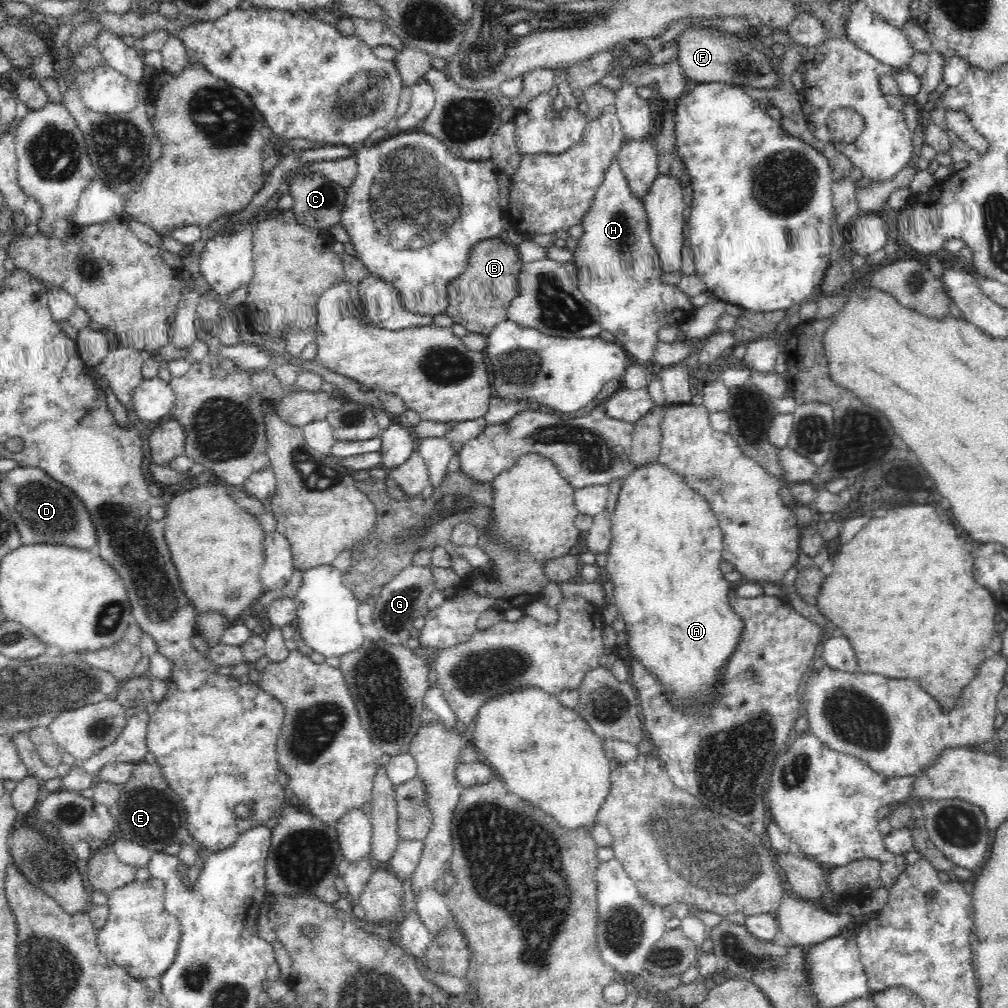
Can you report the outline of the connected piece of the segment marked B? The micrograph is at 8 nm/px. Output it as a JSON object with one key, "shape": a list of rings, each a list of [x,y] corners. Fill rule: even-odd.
{"shape":[[[498,236],[474,245],[466,263],[464,272],[449,286],[450,306],[443,314],[448,315],[454,324],[464,327],[466,332],[487,337],[500,322],[509,320],[509,307],[519,294],[518,274],[523,262],[517,245]]]}

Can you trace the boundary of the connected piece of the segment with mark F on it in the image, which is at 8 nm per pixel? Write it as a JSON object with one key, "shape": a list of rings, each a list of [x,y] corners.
{"shape":[[[692,27],[680,33],[675,42],[678,44],[678,56],[675,59],[681,64],[683,74],[690,82],[725,82],[745,89],[772,90],[772,86],[778,86],[783,77],[783,74],[778,76],[770,58],[754,48],[747,37],[711,27]]]}

